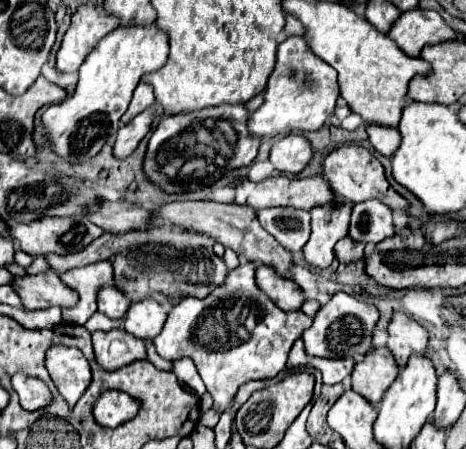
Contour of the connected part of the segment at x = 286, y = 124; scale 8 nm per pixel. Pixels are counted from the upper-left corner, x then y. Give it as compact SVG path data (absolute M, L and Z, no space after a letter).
M288 36L278 46L276 68L268 78L268 88L264 92L264 104L248 118L246 126L250 136L272 138L288 132L310 132L324 126L332 116L338 92L336 70L310 52L302 36Z

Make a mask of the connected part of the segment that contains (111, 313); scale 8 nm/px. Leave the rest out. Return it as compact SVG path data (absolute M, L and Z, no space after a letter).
M104 286L104 290L98 292L98 312L106 314L112 320L124 318L128 306L130 306L130 300L118 288Z

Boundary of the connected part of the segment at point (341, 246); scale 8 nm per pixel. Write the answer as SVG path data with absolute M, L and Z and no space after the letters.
M348 236L342 238L338 244L336 244L336 260L342 262L342 264L352 264L352 262L358 262L362 260L364 256L364 244L362 242L354 242L350 240Z

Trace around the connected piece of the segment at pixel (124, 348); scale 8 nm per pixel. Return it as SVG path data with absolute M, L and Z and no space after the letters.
M110 330L110 332L94 332L92 334L94 354L98 364L104 370L120 370L122 366L146 358L144 340L124 332L124 330Z

